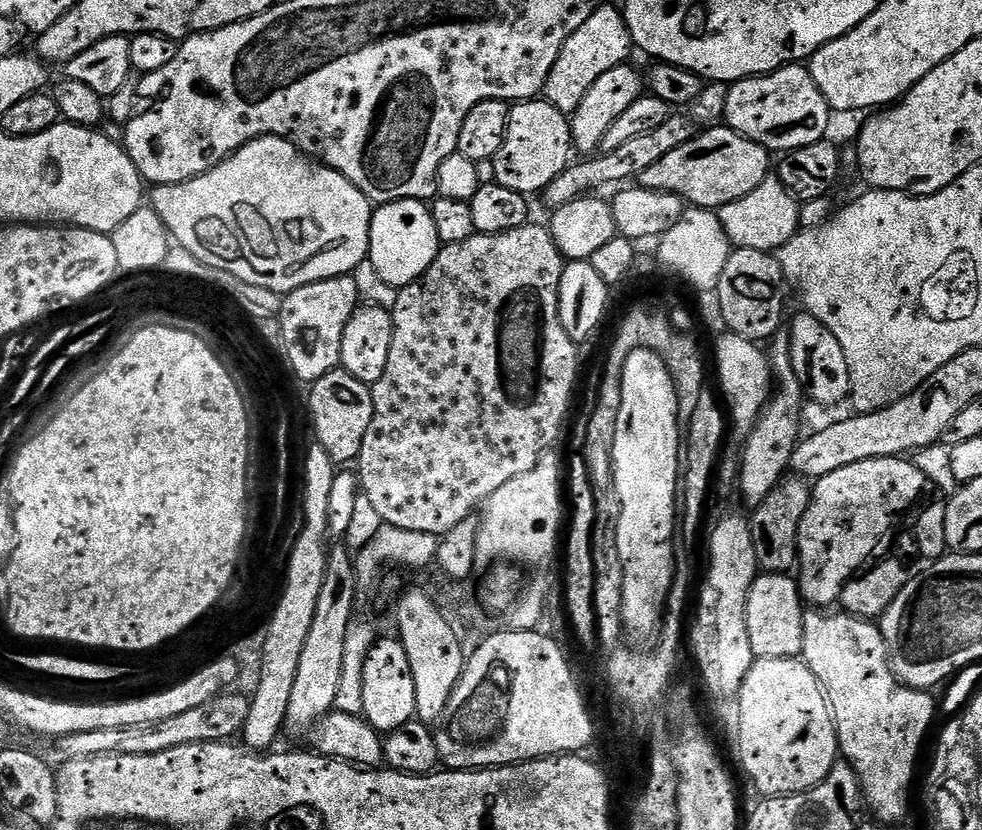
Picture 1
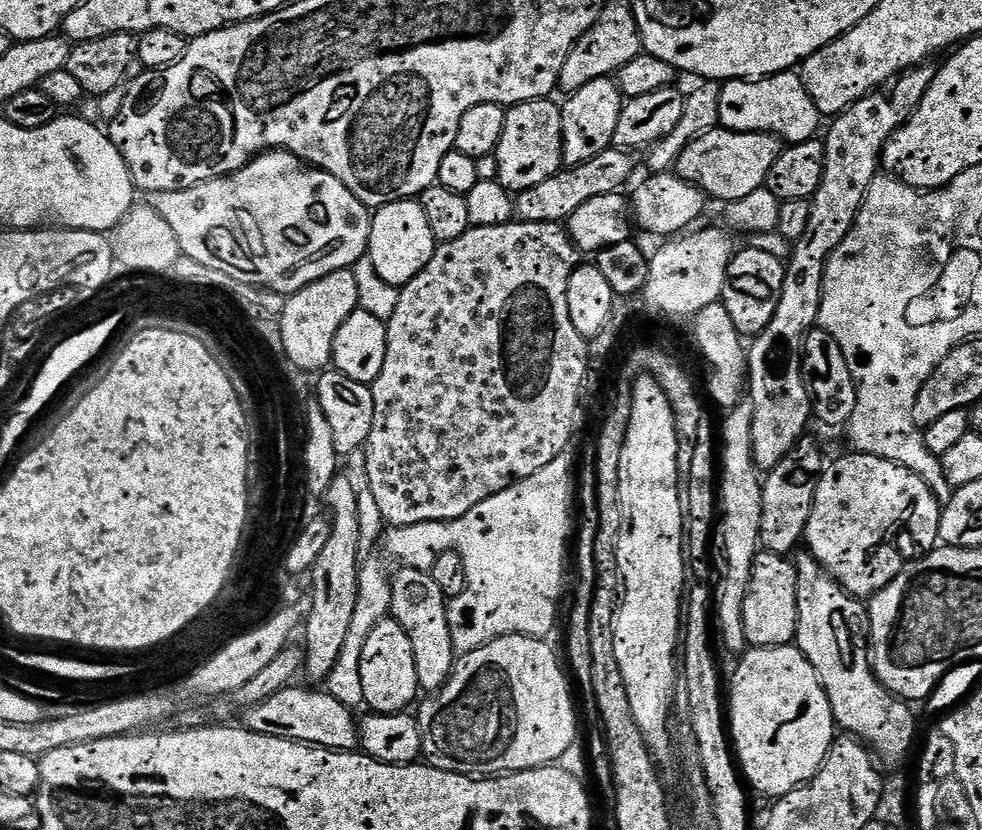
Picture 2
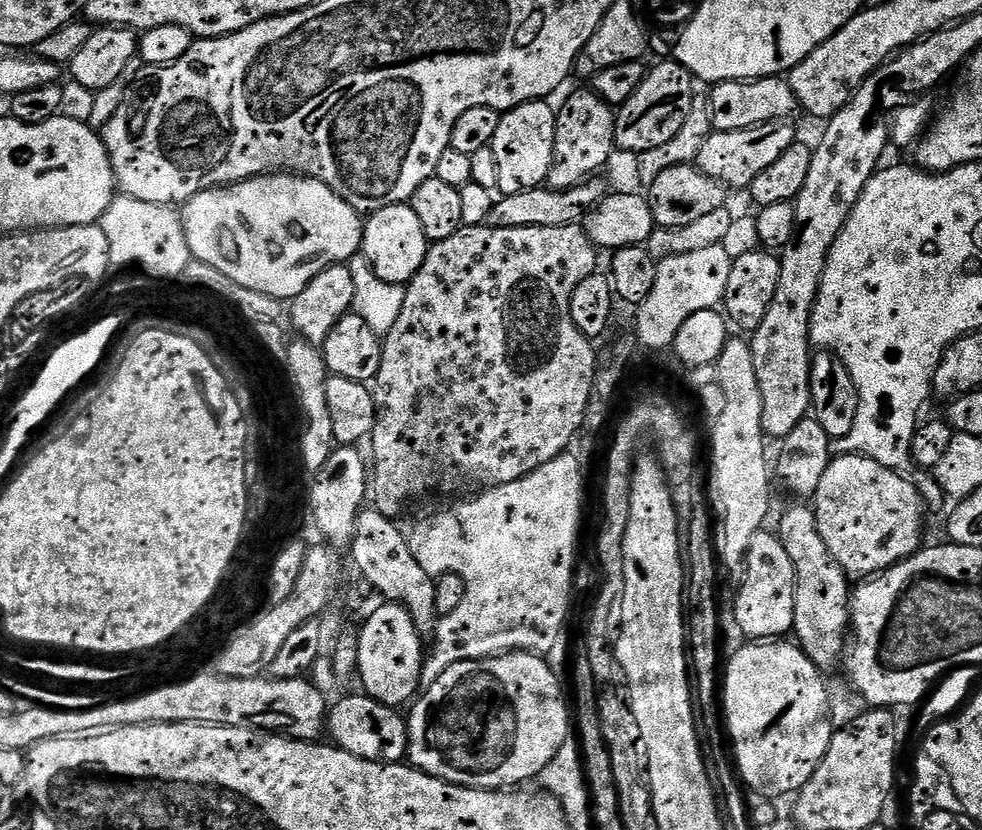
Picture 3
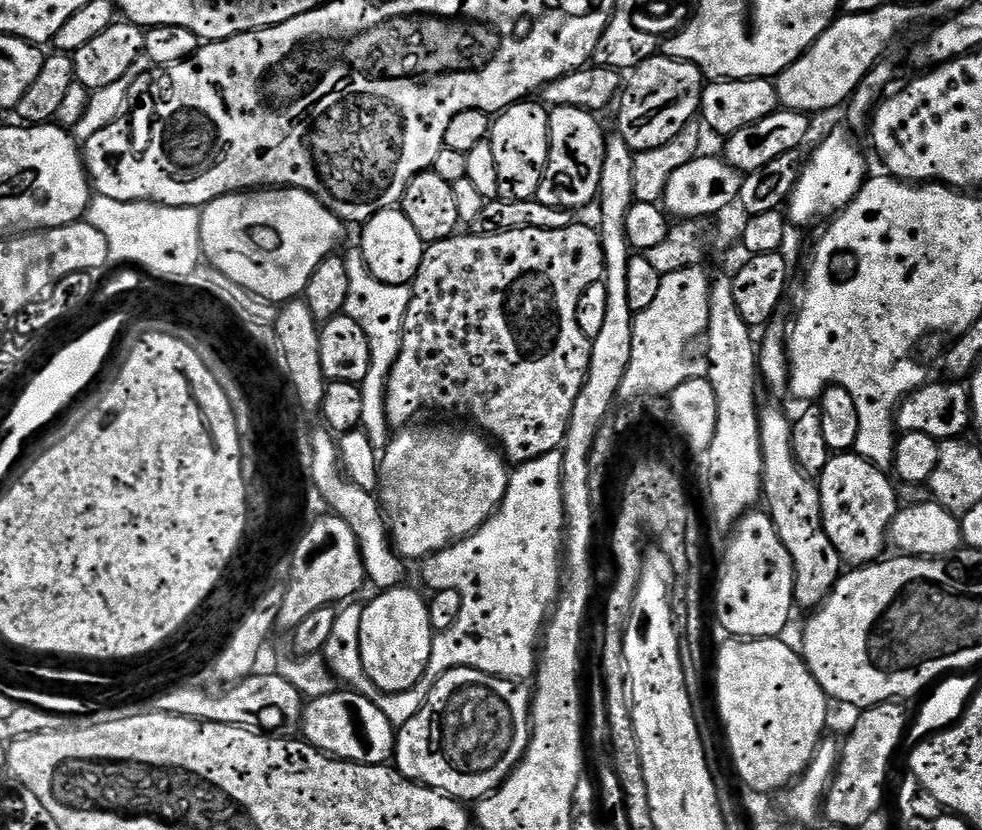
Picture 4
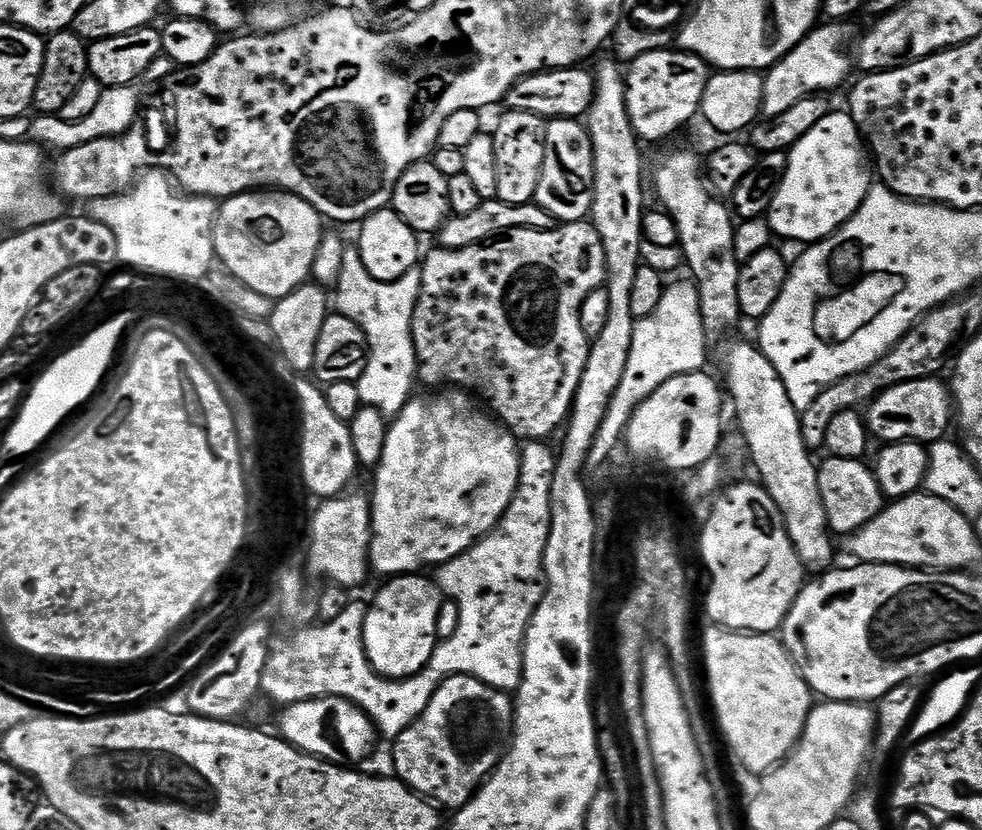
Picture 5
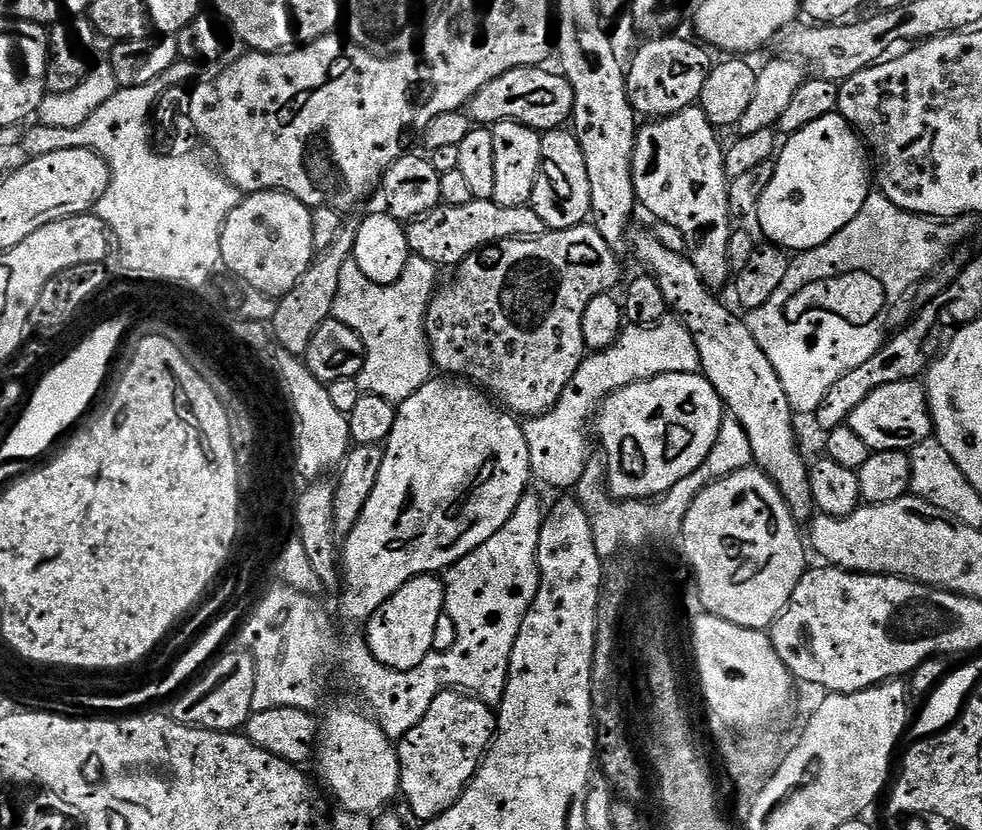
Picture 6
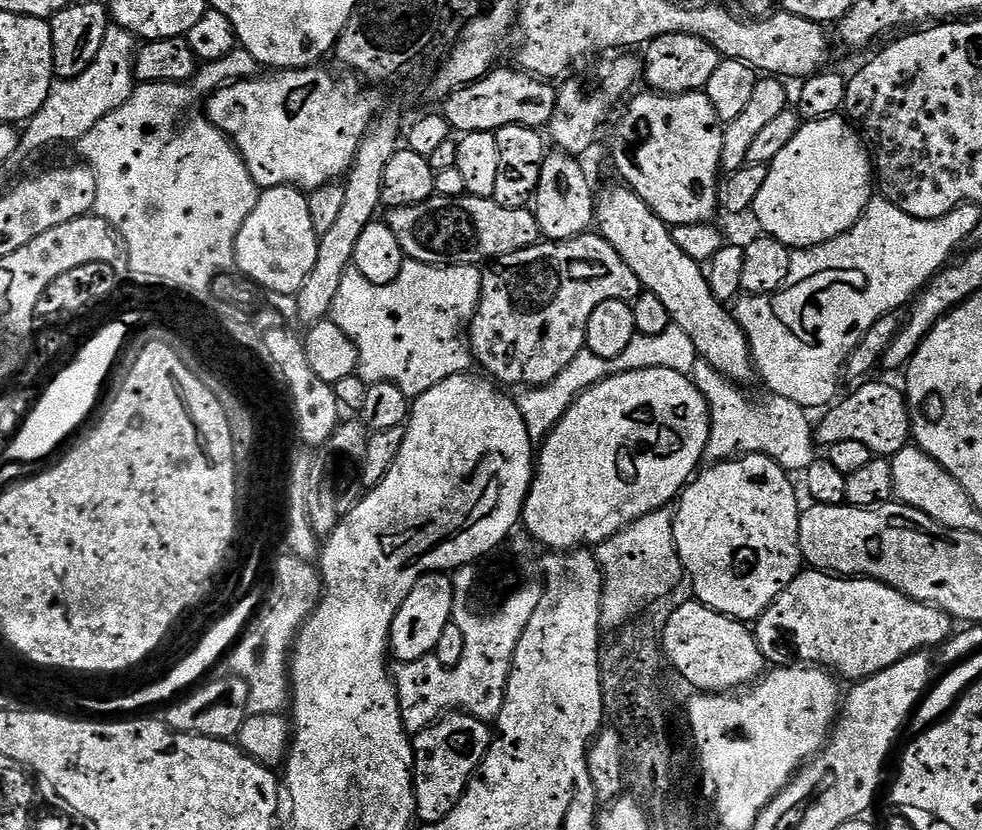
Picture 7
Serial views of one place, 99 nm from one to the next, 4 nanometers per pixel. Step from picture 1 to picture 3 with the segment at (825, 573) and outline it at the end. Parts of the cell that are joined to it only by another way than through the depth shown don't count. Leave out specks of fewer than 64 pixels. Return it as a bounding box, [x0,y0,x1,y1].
[814,455,926,578]

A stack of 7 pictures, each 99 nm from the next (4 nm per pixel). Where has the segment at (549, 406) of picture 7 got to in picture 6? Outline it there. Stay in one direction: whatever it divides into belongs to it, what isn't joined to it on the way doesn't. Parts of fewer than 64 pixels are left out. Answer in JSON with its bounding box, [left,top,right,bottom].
[523,318,700,489]

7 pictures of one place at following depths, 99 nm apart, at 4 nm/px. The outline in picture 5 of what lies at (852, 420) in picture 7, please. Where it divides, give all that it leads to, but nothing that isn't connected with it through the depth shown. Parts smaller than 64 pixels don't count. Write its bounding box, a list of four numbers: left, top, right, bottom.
[866,376,954,446]

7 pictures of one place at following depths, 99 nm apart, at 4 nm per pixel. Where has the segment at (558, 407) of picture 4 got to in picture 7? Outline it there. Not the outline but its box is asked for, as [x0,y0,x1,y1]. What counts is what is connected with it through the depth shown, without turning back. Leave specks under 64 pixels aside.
[466,234,640,386]

